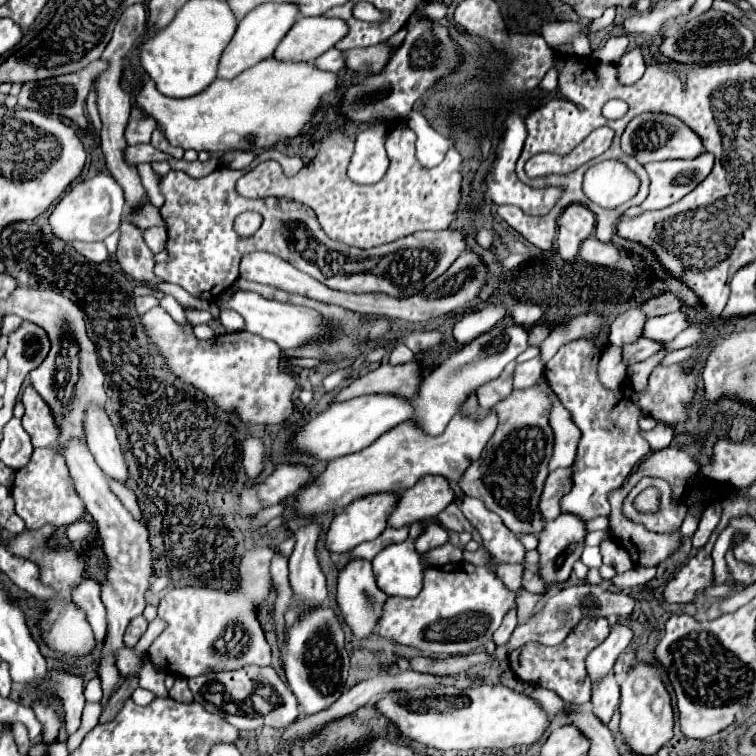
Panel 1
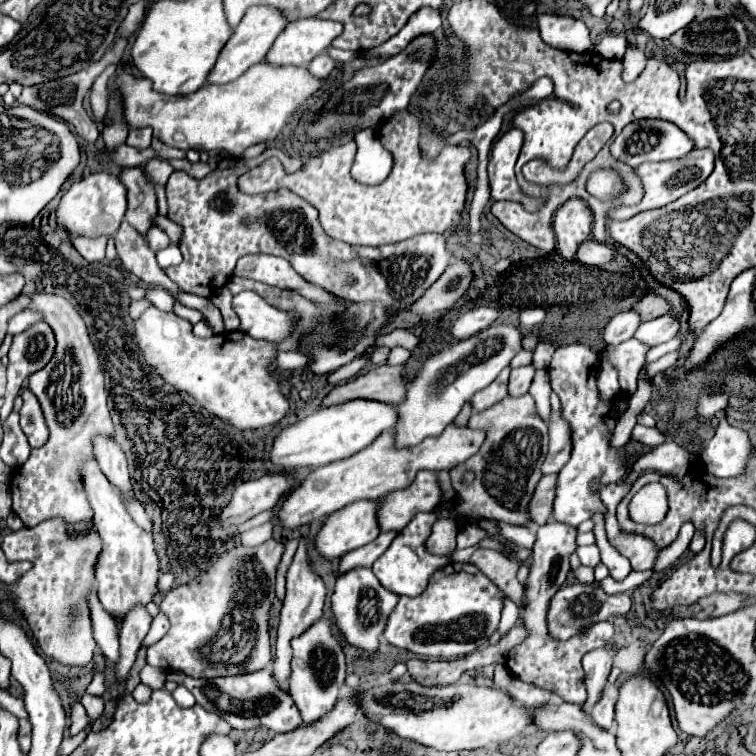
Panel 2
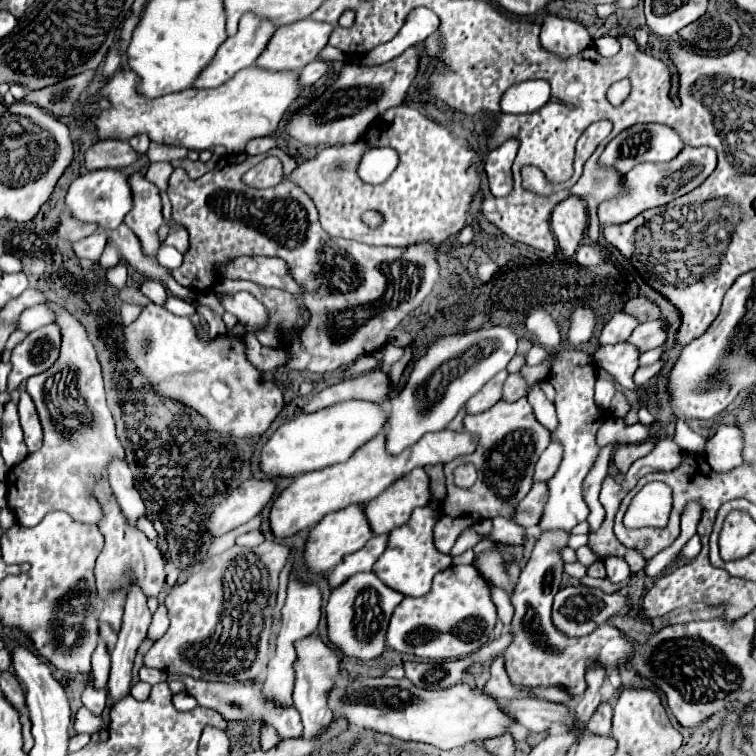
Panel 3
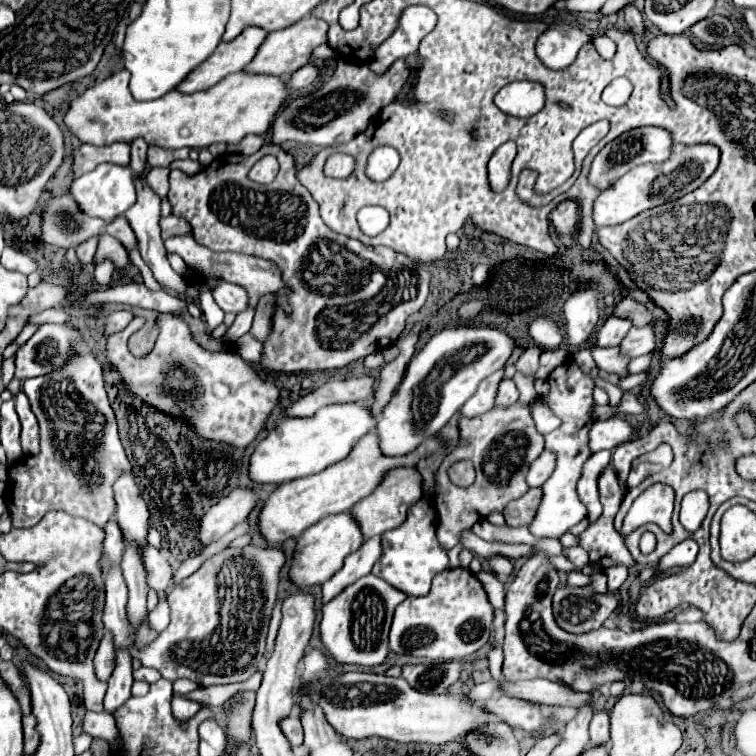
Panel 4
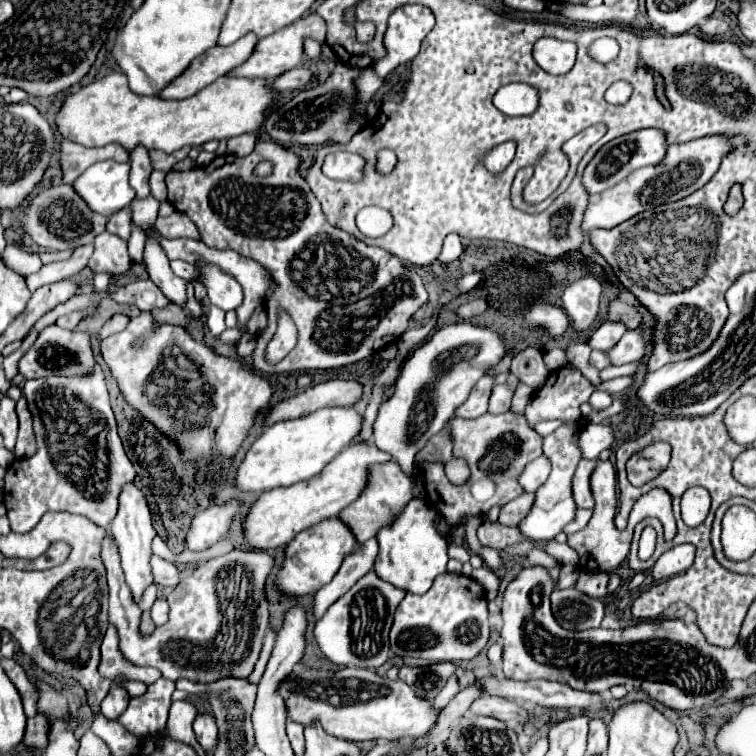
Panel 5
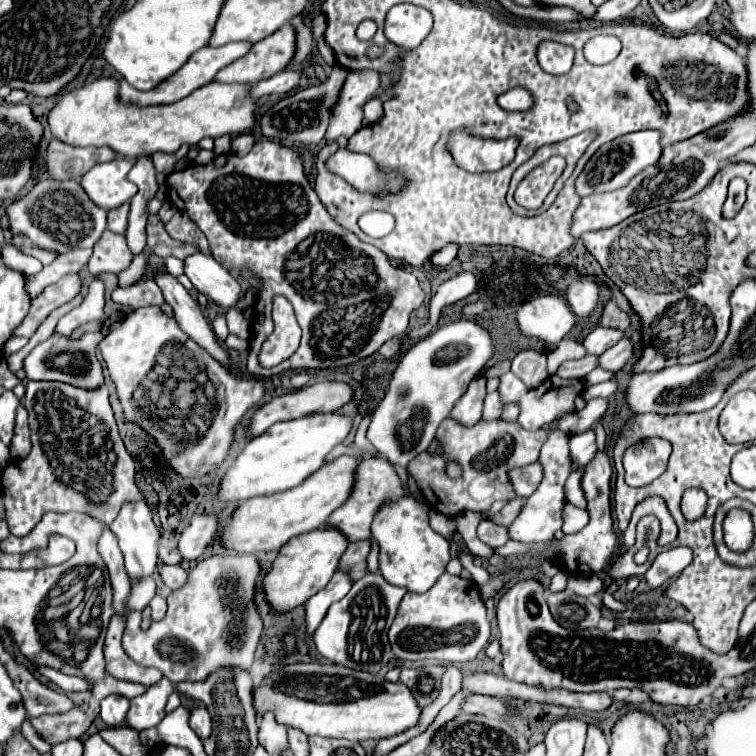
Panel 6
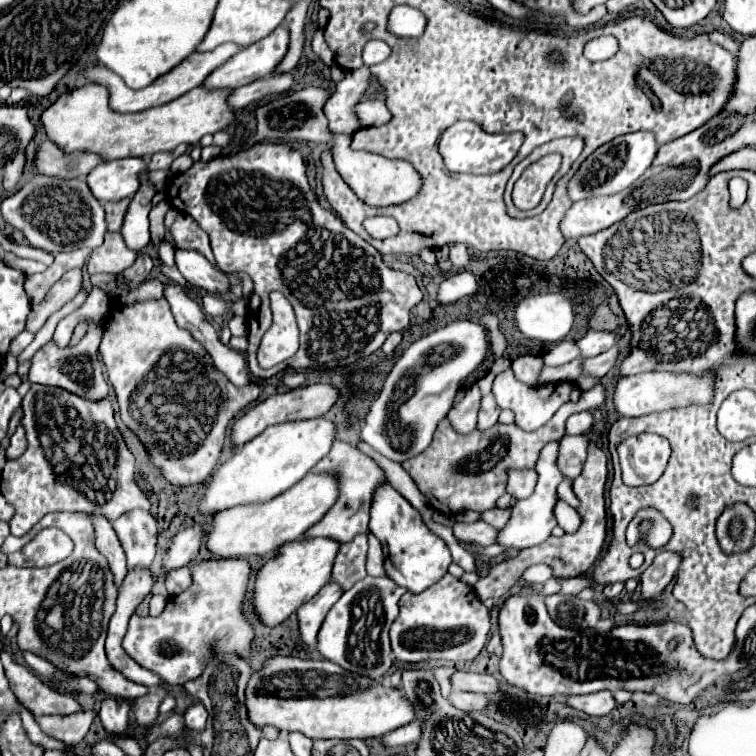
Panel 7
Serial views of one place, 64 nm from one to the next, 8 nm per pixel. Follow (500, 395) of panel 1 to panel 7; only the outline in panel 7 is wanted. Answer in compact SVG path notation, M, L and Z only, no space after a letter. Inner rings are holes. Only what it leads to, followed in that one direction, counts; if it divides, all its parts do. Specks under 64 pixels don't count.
M472 384L466 390L466 396L452 406L448 412L448 420L456 428L456 432L472 432L476 428L476 418L480 412L480 388L478 384Z

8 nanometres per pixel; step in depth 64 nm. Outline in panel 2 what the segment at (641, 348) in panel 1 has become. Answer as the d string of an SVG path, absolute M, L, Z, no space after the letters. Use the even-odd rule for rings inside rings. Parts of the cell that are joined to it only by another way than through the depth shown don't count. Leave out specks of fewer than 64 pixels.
M636 338L628 340L624 344L618 344L618 346L606 346L604 354L610 356L612 364L618 368L622 392L634 394L638 370L644 366L648 350L650 350L650 346L646 346L644 342L640 342Z

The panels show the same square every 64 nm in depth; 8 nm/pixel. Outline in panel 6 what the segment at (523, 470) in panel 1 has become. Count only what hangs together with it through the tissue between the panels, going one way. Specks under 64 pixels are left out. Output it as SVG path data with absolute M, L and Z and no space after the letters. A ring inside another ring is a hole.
M444 420L436 432L442 442L444 456L422 452L416 456L408 468L416 478L418 486L424 492L424 498L430 506L450 518L472 510L472 512L488 512L492 502L496 500L512 500L516 498L508 472L512 468L526 466L536 462L540 456L540 448L548 434L544 430L524 430L518 422L504 422L504 420L478 420L474 426L464 426L456 420ZM446 460L456 460L464 468L462 480L450 480L446 476Z

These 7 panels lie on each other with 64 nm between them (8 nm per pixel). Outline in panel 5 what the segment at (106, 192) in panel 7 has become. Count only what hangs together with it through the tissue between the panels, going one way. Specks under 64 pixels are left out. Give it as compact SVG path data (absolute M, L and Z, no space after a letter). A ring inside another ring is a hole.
M114 160L98 162L90 166L76 182L76 194L92 208L92 212L100 212L102 216L112 216L120 208L126 208L136 192L128 182L130 164L120 164Z

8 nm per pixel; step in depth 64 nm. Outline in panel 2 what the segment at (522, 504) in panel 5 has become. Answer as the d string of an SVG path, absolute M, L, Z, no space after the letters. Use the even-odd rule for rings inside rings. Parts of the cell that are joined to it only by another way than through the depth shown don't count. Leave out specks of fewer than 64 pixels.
M556 474L544 476L544 480L538 482L534 498L530 502L530 518L534 524L542 526L552 518L552 498L556 494Z

